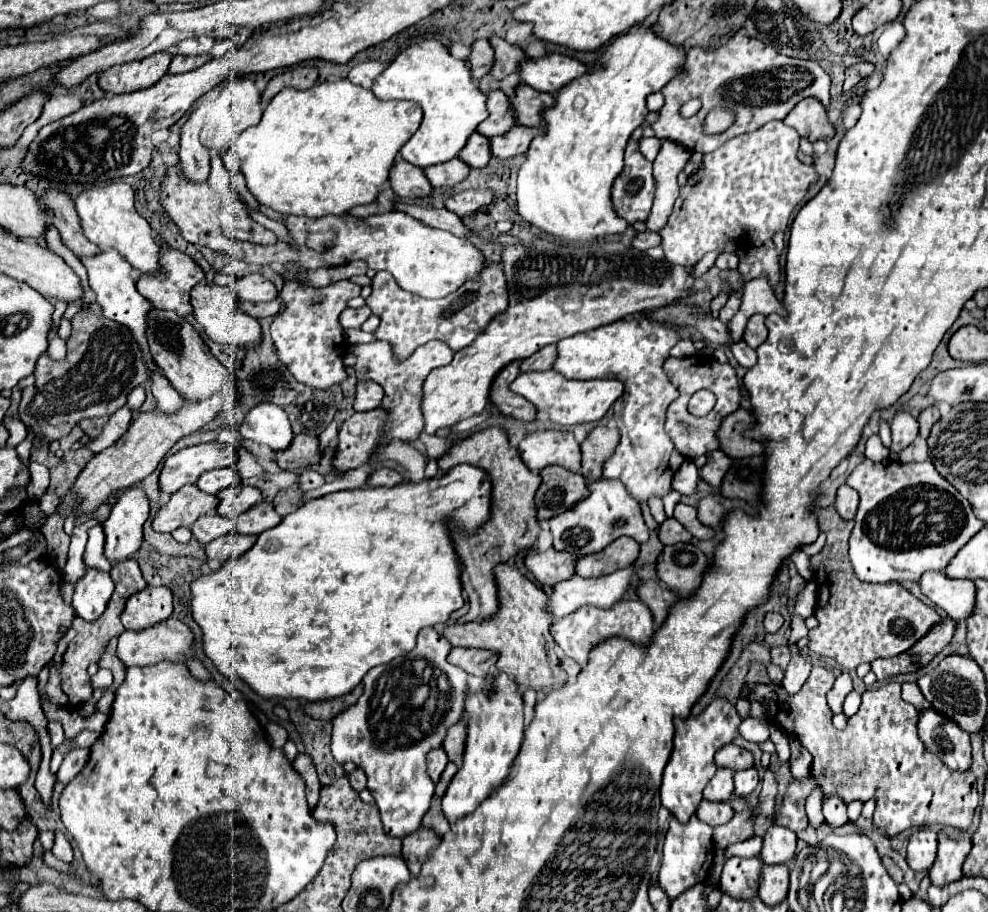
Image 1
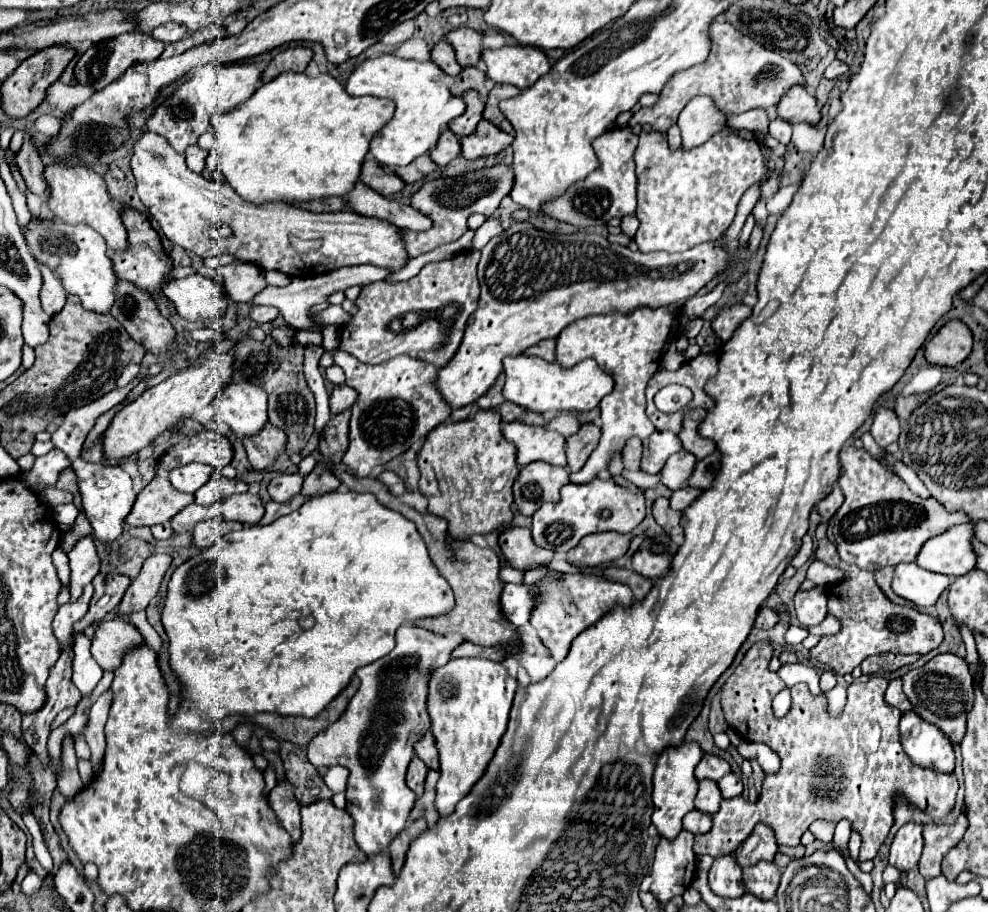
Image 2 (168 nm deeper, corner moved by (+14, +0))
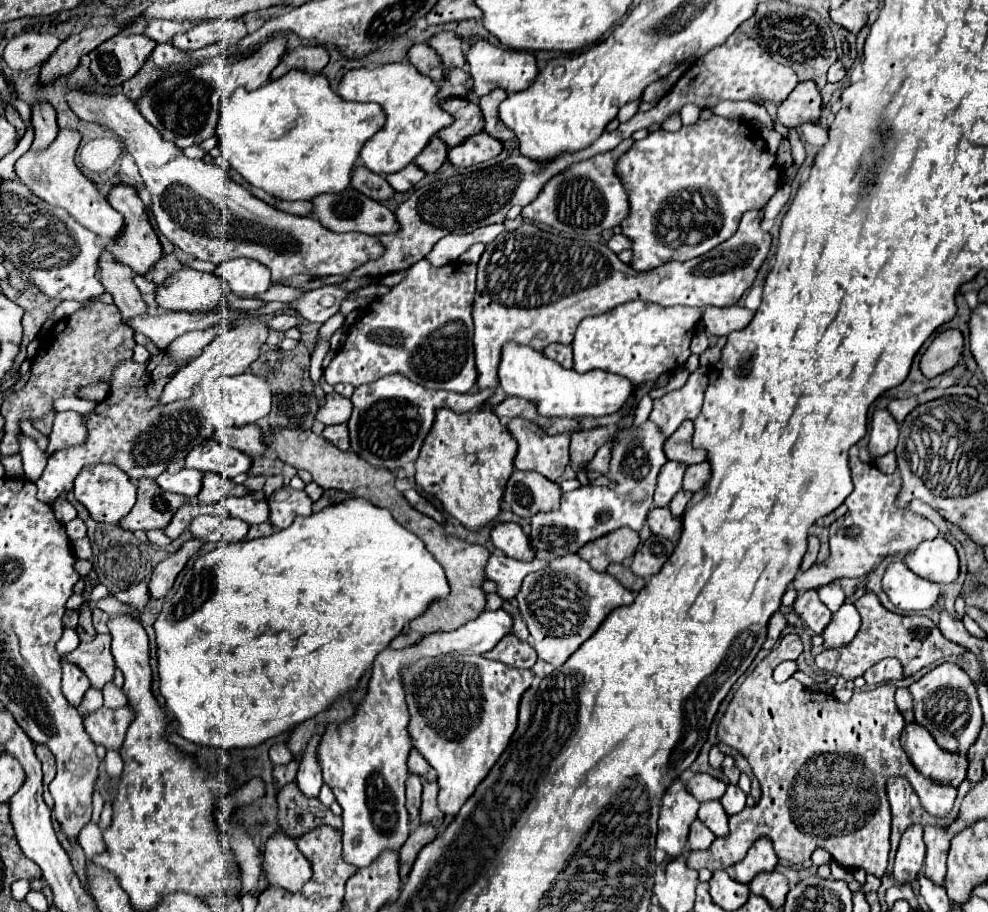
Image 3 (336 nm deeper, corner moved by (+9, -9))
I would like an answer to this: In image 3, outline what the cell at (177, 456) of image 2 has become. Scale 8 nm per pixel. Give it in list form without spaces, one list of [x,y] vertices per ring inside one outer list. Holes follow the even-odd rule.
[[[209,439],[209,443],[195,447],[185,459],[185,467],[193,467],[203,473],[215,471],[225,475],[227,479],[233,479],[239,473],[247,473],[251,469],[251,463],[253,459],[249,455],[245,455],[243,451],[225,447],[215,439]]]

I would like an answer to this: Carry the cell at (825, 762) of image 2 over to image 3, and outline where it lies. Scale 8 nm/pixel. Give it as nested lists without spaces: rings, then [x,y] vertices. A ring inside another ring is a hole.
[[[785,635],[779,643],[779,649],[773,649],[753,669],[753,673],[745,677],[719,723],[717,741],[729,745],[749,761],[761,785],[761,801],[729,817],[731,835],[727,835],[725,839],[715,839],[713,845],[705,851],[691,851],[687,855],[687,865],[695,871],[703,867],[709,871],[717,871],[739,863],[745,857],[747,849],[763,835],[773,841],[779,859],[785,859],[789,863],[805,863],[811,859],[815,849],[823,847],[841,867],[849,871],[865,869],[869,875],[881,879],[887,869],[887,857],[891,847],[891,809],[885,791],[887,779],[893,775],[905,777],[911,783],[917,797],[921,799],[923,809],[935,817],[945,817],[953,807],[957,791],[953,787],[937,785],[931,779],[925,779],[921,773],[917,773],[917,769],[909,763],[909,757],[899,745],[905,719],[895,705],[897,687],[891,683],[883,683],[869,691],[855,691],[849,703],[839,703],[833,695],[811,691],[803,687],[799,681],[775,683],[773,669],[783,661],[795,661],[801,653],[803,643],[799,635]]]

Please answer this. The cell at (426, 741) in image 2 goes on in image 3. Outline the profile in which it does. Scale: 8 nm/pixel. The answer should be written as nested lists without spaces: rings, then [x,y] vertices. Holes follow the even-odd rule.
[[[411,751],[409,759],[407,759],[407,767],[409,767],[409,773],[419,775],[421,779],[427,779],[427,781],[435,781],[437,779],[437,773],[433,771],[433,767],[429,767],[425,763],[425,759],[421,759],[421,755],[417,755],[417,751]]]

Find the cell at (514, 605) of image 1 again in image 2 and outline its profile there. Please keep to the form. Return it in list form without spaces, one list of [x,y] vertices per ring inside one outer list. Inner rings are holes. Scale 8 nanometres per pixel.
[[[338,464],[334,468],[334,474],[354,492],[370,492],[374,494],[384,506],[398,510],[400,514],[404,514],[408,520],[416,522],[416,528],[420,532],[420,536],[424,538],[430,558],[434,560],[438,572],[442,574],[442,578],[448,580],[454,596],[456,596],[456,606],[450,614],[446,616],[438,616],[438,618],[420,618],[414,624],[420,628],[428,628],[436,634],[448,634],[448,632],[458,632],[464,636],[464,640],[472,642],[472,644],[480,644],[480,646],[498,646],[498,648],[510,648],[512,646],[512,654],[508,654],[506,658],[514,658],[518,660],[522,656],[522,642],[518,636],[518,628],[504,616],[502,606],[500,606],[500,596],[504,590],[504,582],[498,578],[500,576],[500,560],[492,550],[482,550],[476,544],[468,542],[452,542],[452,550],[454,550],[454,558],[450,556],[450,548],[446,548],[444,540],[446,540],[446,522],[442,518],[436,518],[432,514],[420,514],[416,512],[412,506],[402,504],[396,496],[392,496],[388,492],[386,486],[382,486],[376,478],[354,478],[352,472],[344,466]]]

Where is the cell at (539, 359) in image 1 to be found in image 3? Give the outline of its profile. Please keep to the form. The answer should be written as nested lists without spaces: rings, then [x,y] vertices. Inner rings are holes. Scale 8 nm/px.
[[[549,345],[543,353],[545,353],[549,359],[557,361],[561,367],[573,369],[573,351],[571,351],[569,345]]]

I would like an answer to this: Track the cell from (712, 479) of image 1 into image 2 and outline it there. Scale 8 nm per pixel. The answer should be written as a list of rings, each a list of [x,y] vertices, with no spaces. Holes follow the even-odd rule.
[[[684,450],[670,456],[666,466],[662,468],[662,484],[666,484],[670,490],[678,490],[680,486],[688,484],[688,478],[692,476],[696,462],[696,456]]]

